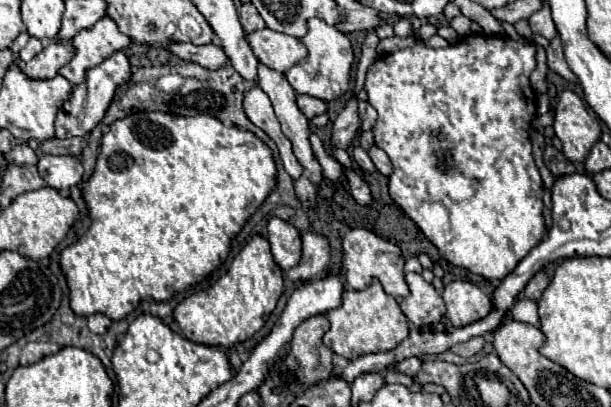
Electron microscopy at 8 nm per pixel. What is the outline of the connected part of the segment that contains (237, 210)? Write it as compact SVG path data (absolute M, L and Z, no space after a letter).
M138 111L132 117L118 119L110 125L108 133L102 137L102 147L98 155L96 169L90 177L90 181L84 185L82 193L90 209L90 219L92 225L90 229L78 237L76 243L66 247L60 255L60 267L66 273L66 281L70 287L70 307L74 309L76 315L88 317L94 313L104 313L112 321L124 319L130 311L138 307L140 301L144 299L154 299L154 301L168 301L176 293L186 291L188 287L204 281L210 273L214 273L228 257L230 253L230 243L232 239L240 233L244 223L252 217L252 213L264 203L264 199L272 193L276 187L276 163L272 149L262 143L254 133L238 129L238 127L226 127L220 119L212 115L194 115L194 117L182 117L182 115L172 115L172 113L162 113L162 111Z

